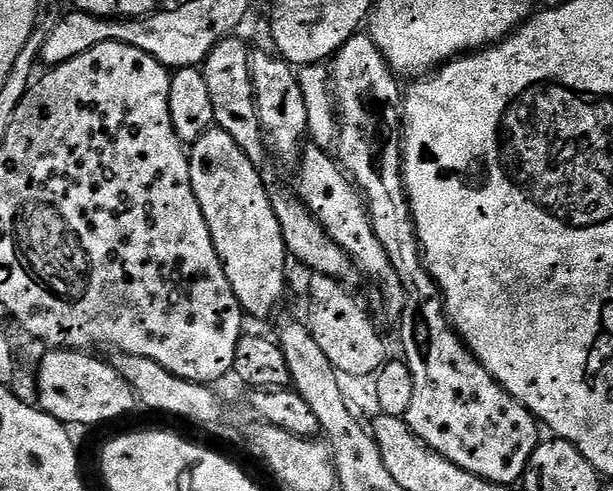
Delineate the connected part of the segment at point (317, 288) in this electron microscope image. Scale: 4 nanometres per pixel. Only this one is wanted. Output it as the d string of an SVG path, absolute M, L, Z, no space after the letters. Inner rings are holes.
M320 272L314 273L310 278L312 280L307 284L307 292L311 295L309 327L317 346L321 346L325 358L329 358L335 371L344 377L374 377L383 367L389 353L370 314L359 305L357 297L351 296L344 281L335 280Z

